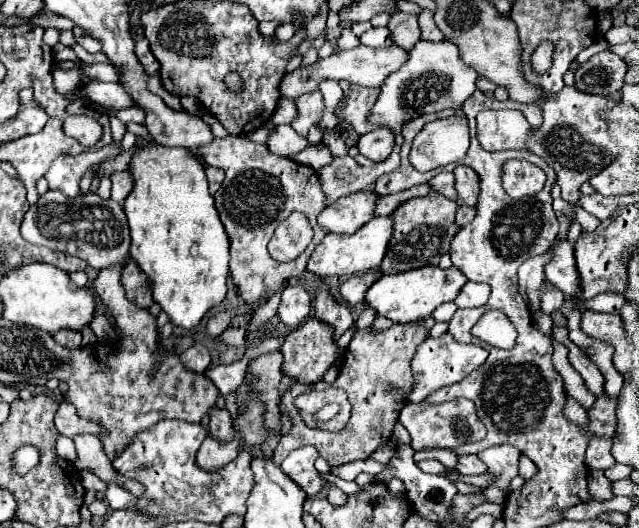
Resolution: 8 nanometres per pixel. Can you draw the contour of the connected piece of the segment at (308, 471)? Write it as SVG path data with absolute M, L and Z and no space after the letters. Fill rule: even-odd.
M308 445L292 451L280 465L280 469L309 497L316 496L328 483L326 479L322 479L322 475L314 467L313 458L318 457L317 450Z

